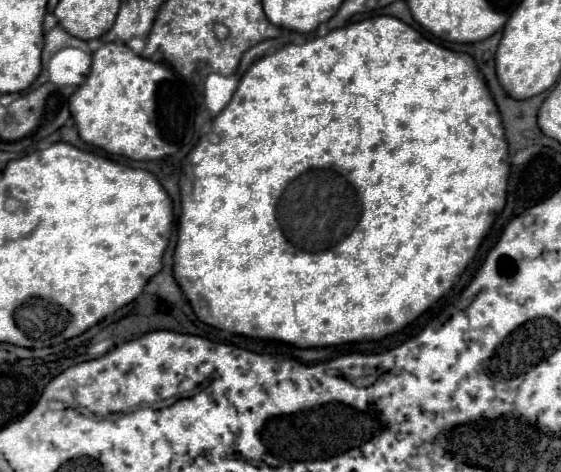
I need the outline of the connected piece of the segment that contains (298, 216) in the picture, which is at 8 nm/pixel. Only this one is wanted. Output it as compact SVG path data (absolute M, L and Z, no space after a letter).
M374 16L356 24L348 24L338 30L330 30L326 36L320 36L316 40L309 40L302 46L288 44L274 54L262 56L258 62L250 66L250 70L242 76L238 90L234 92L230 104L214 118L210 134L202 136L198 146L186 156L186 164L192 170L192 178L184 178L182 182L182 214L178 220L178 244L174 252L174 278L180 284L182 292L186 294L192 310L196 316L220 330L228 330L232 334L244 334L250 338L266 338L266 340L280 340L286 344L294 344L300 348L324 348L324 346L338 346L338 344L348 344L348 342L372 342L372 340L382 340L388 338L400 330L404 330L408 324L412 324L414 318L418 318L422 312L428 310L428 302L436 302L442 298L442 292L448 292L454 286L454 280L462 274L462 270L468 266L468 262L474 258L480 242L488 234L490 226L494 224L496 214L504 210L506 204L508 172L510 172L510 154L508 154L508 144L504 138L504 126L498 114L498 108L492 100L490 90L486 90L486 82L480 78L474 60L468 54L452 52L448 48L442 48L426 38L416 36L416 30L408 28L402 20L394 16Z

